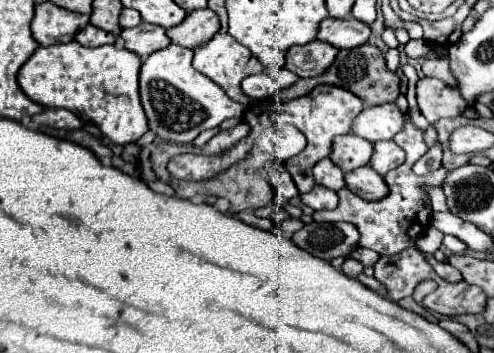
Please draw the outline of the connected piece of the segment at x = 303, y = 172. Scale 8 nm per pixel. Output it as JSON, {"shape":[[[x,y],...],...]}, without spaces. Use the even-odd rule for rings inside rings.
{"shape":[[[319,84],[309,94],[301,96],[301,98],[295,98],[295,100],[289,100],[281,106],[281,112],[277,114],[277,122],[293,124],[307,138],[305,150],[301,154],[289,158],[284,163],[286,170],[293,176],[293,182],[295,182],[295,186],[301,194],[309,192],[315,186],[315,180],[313,180],[313,174],[311,174],[313,166],[319,160],[323,160],[331,154],[331,144],[333,144],[335,136],[351,132],[351,124],[353,124],[353,120],[357,118],[357,114],[361,110],[363,110],[363,100],[359,96],[355,96],[353,92],[349,92],[345,88],[329,86],[329,84]]]}

